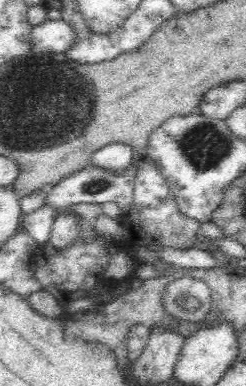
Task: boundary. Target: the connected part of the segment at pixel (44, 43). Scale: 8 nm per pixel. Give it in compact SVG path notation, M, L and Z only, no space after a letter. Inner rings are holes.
M47 18L41 25L33 27L30 35L33 47L47 52L67 52L79 41L77 26L63 18Z

